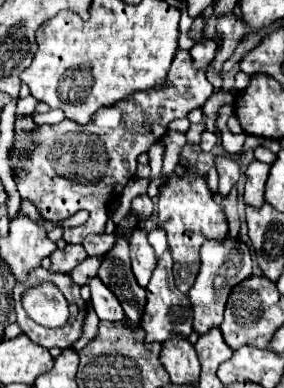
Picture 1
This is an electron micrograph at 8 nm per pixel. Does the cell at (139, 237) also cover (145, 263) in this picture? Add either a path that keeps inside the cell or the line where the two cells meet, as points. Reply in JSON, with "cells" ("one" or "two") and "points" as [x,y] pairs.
{"cells":"one","points":[[144,250]]}

